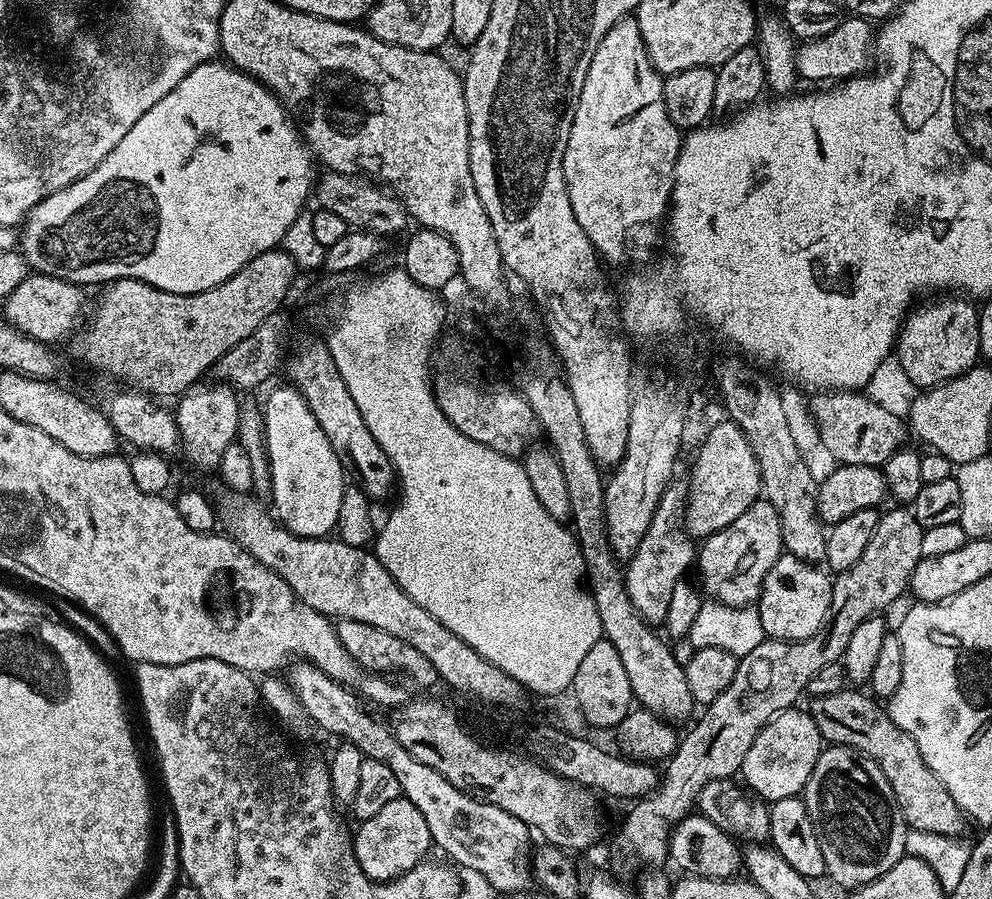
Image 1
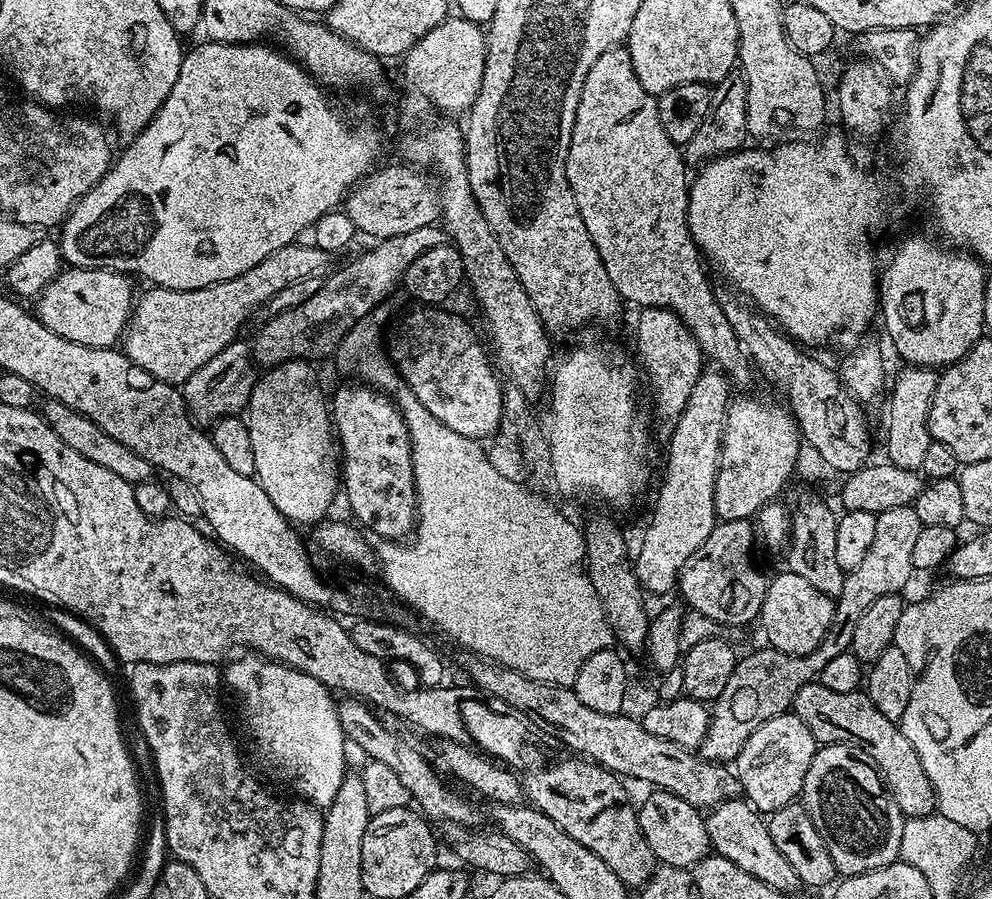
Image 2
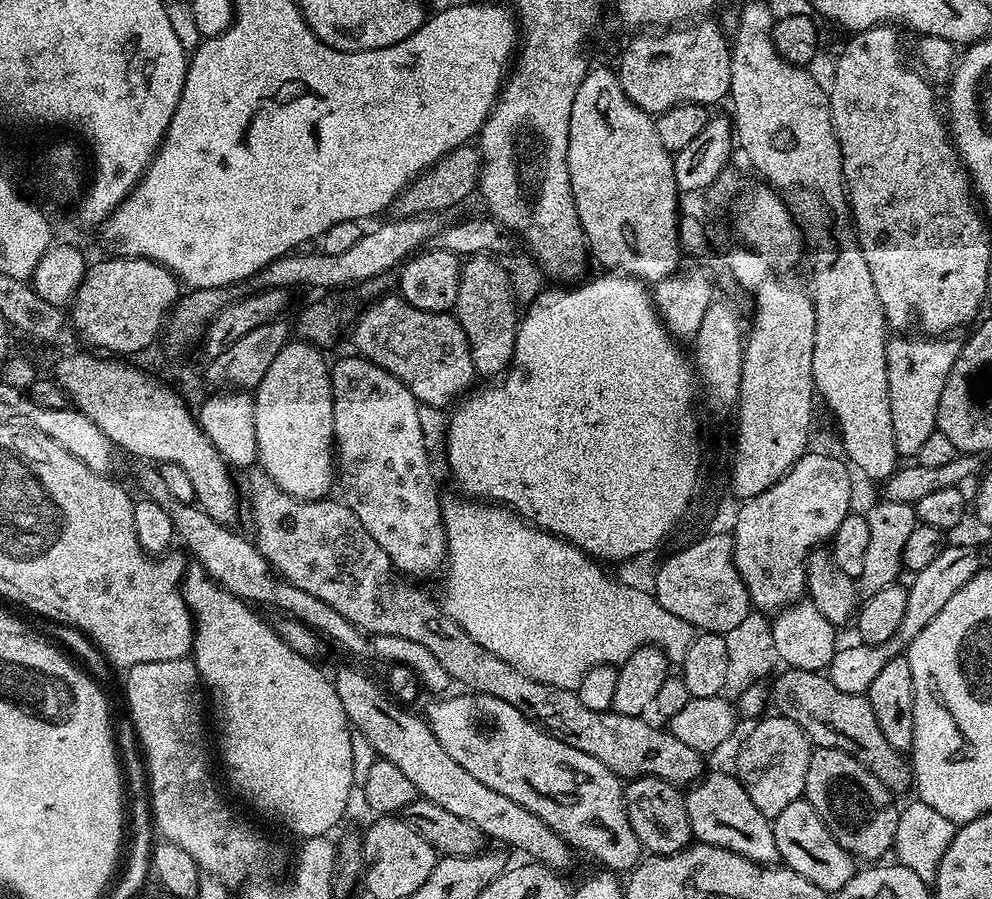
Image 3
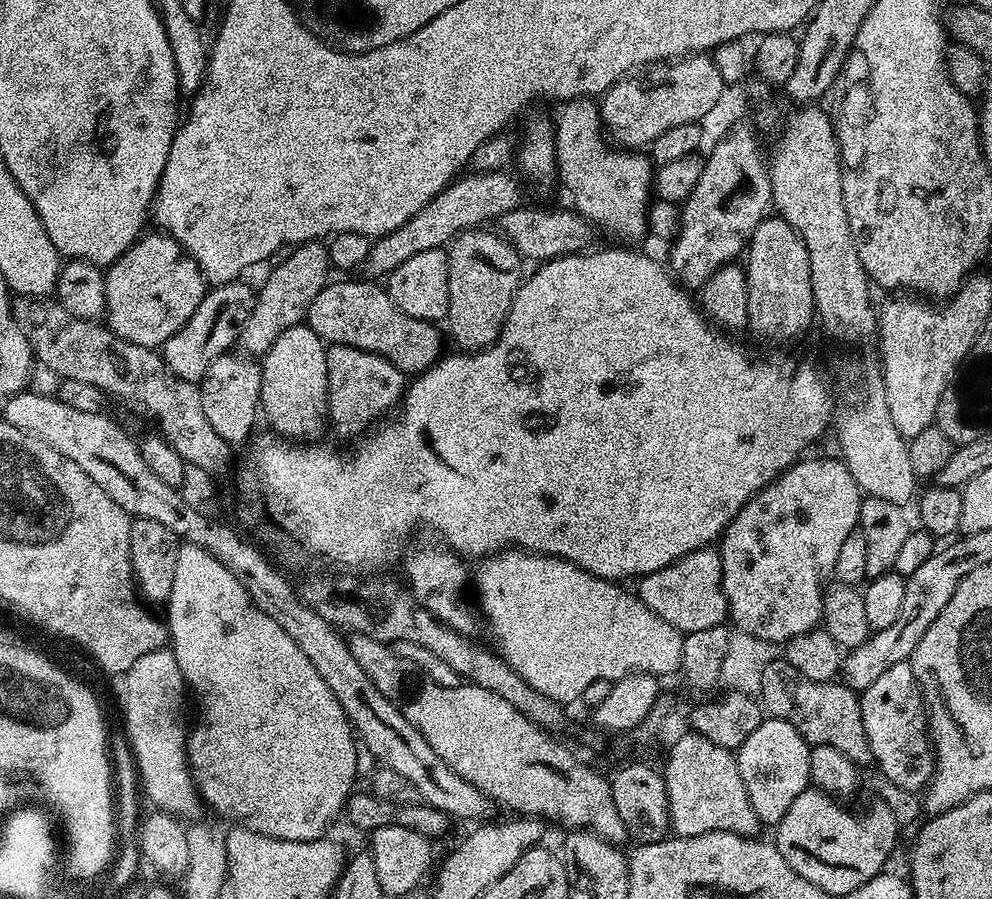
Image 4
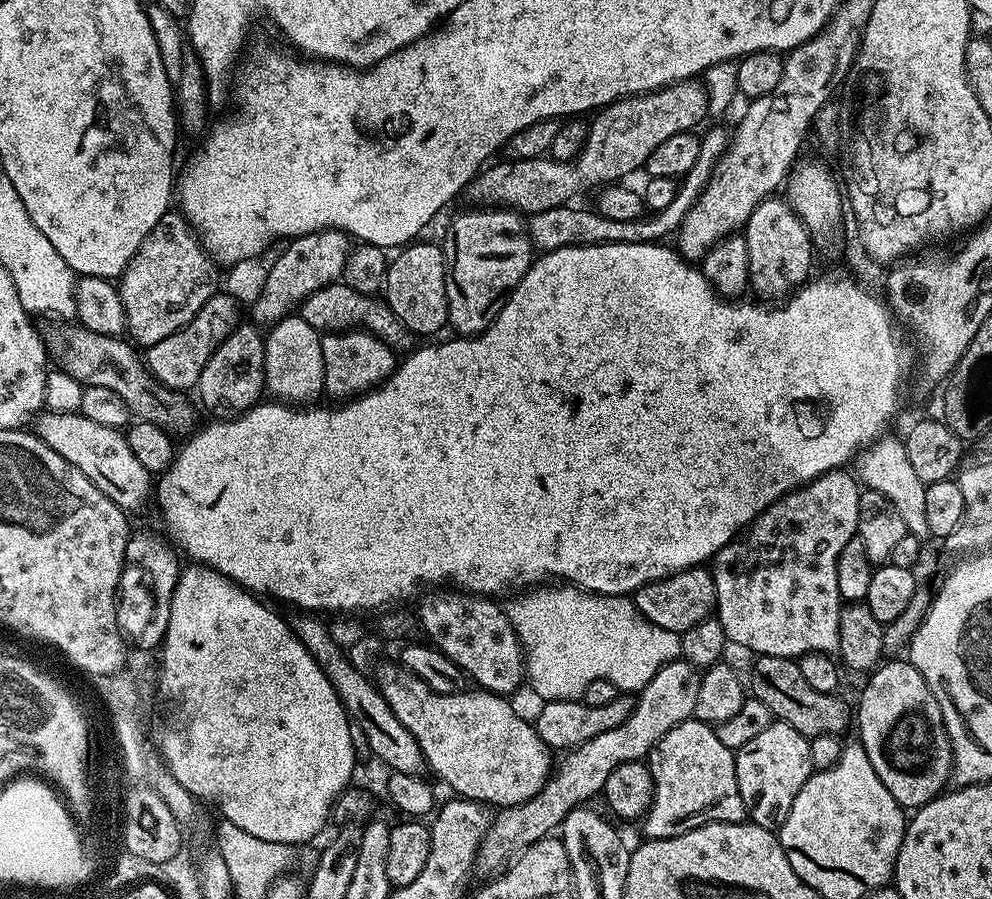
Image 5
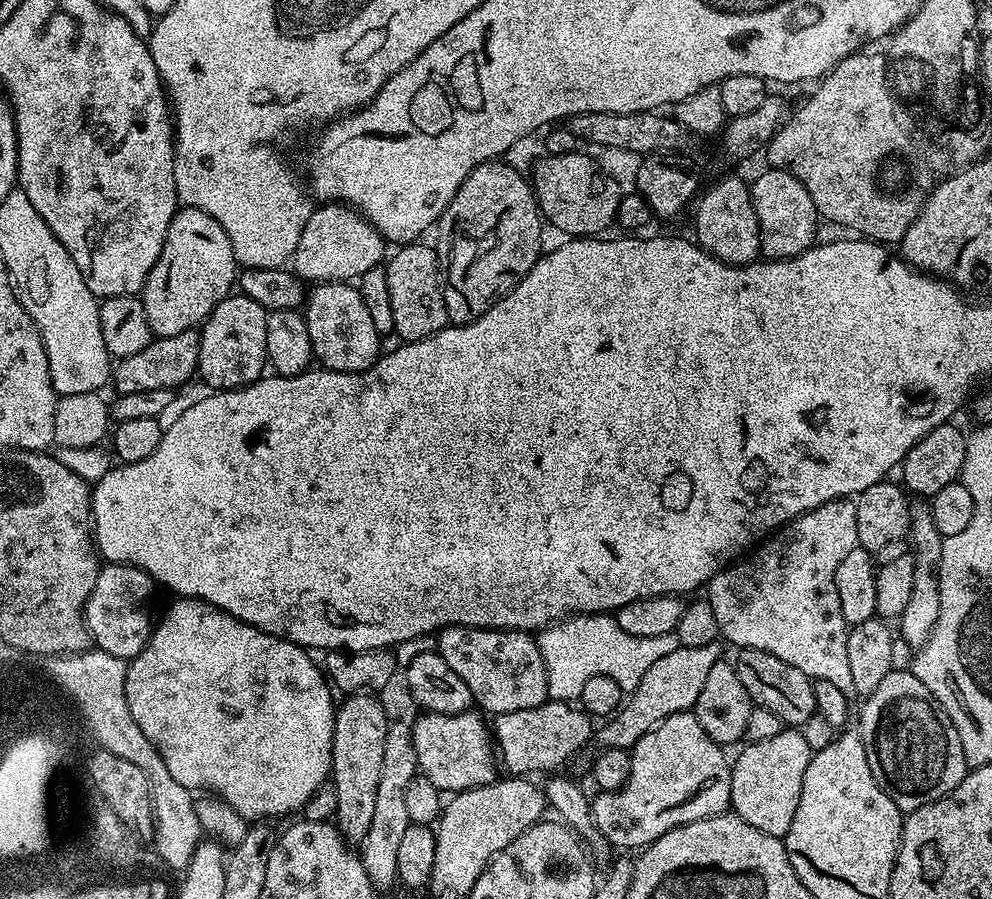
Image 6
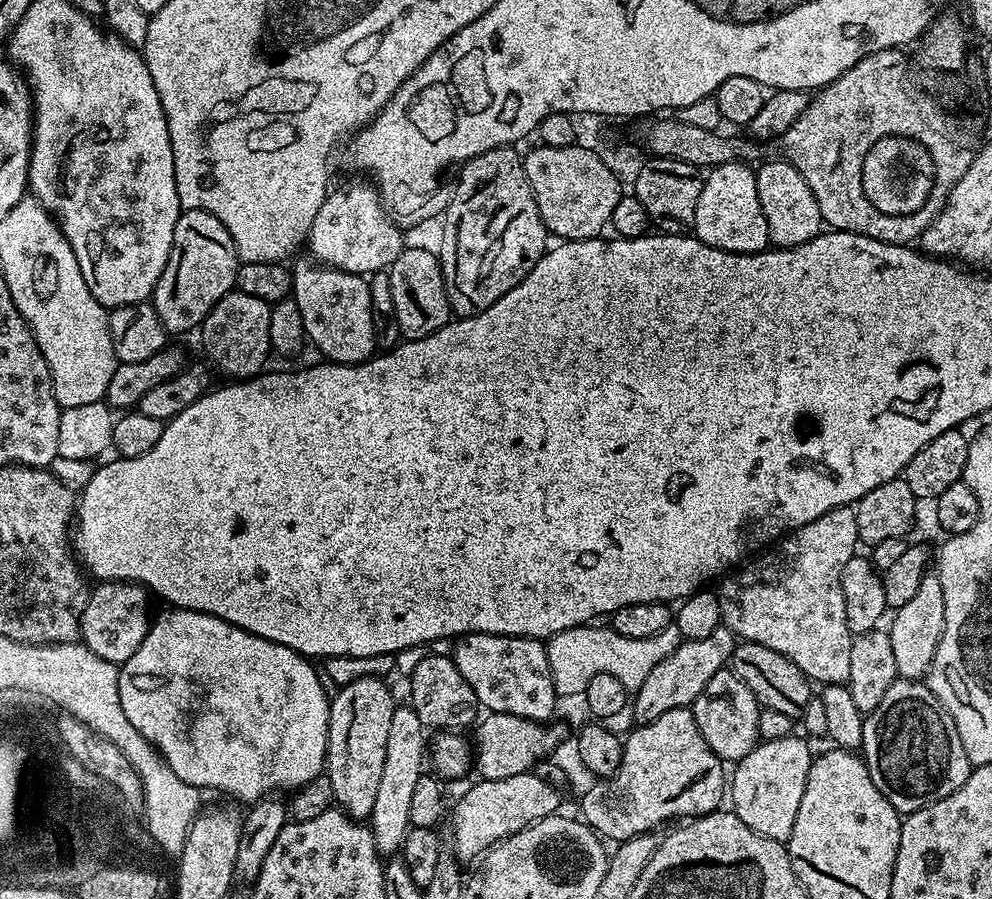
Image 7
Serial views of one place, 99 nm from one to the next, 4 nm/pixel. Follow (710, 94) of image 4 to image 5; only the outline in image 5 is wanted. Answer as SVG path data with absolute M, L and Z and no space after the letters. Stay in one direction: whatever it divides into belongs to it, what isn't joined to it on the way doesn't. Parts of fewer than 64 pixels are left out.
M695 79L683 80L669 85L659 92L651 92L643 96L629 97L627 100L617 100L607 108L601 108L595 113L596 121L587 129L585 141L579 156L575 161L561 161L558 169L552 172L552 180L548 185L548 194L553 207L563 207L580 194L594 189L597 184L608 186L617 183L620 178L630 175L634 170L639 171L650 154L654 152L667 138L679 132L692 132L695 124L707 115L708 93L705 87Z

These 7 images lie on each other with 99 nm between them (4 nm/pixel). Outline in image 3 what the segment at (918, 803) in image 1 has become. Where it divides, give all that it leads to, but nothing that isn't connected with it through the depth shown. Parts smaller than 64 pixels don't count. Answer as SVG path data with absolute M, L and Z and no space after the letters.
M785 667L784 673L777 678L770 688L770 700L776 703L775 711L788 720L794 721L801 730L803 730L809 741L816 748L833 748L842 750L846 754L856 757L882 786L886 786L889 792L899 794L913 787L911 763L895 748L886 742L886 734L882 734L882 728L878 726L878 718L874 718L874 710L870 706L867 695L859 696L858 694L842 694L834 682L828 680L824 672L811 672L810 670L798 670L797 668Z

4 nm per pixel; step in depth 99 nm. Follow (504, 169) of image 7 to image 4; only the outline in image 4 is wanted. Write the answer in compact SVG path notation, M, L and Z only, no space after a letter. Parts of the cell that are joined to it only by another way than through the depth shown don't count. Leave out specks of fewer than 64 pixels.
M476 227L461 232L446 248L450 266L450 306L446 327L452 331L454 339L460 340L459 347L468 352L478 352L498 339L500 327L504 325L504 318L511 310L512 300L522 283L522 275L520 276L522 258L514 250L514 246L495 231L492 231L493 233L484 231L486 230L483 227Z

